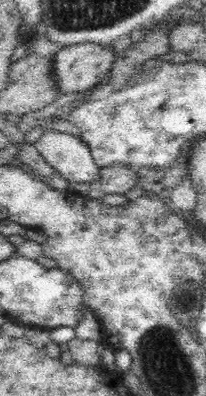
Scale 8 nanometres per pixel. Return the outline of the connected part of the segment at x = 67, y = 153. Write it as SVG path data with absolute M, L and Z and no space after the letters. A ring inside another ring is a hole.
M45 128L33 145L46 163L69 182L94 182L101 175L89 145L79 136Z

